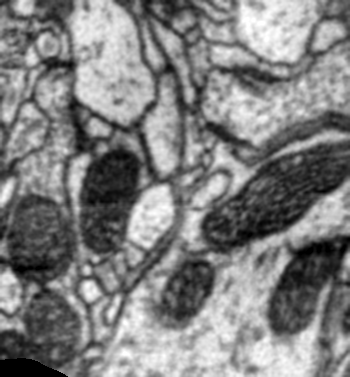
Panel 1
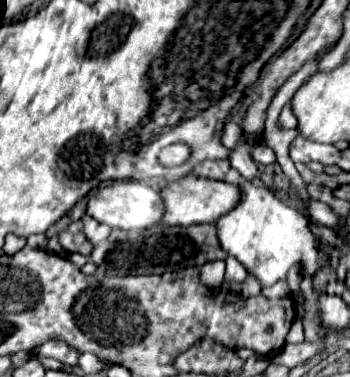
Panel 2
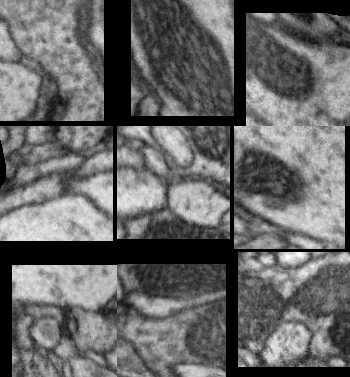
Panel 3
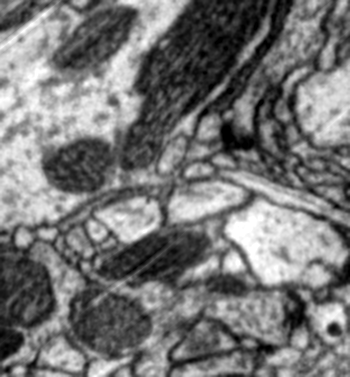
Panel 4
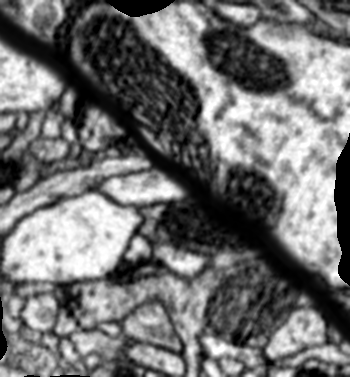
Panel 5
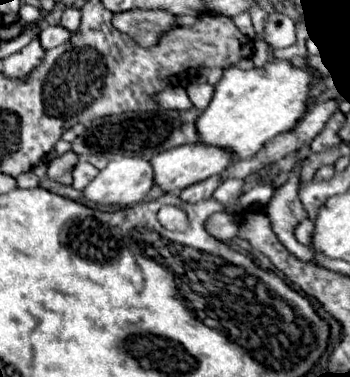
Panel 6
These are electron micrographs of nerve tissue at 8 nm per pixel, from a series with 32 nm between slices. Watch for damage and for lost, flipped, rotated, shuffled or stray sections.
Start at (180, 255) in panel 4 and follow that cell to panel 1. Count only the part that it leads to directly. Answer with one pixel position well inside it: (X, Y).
(121, 162)

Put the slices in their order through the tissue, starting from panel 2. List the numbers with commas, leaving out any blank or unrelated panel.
2, 6, 4, 5, 3, 1

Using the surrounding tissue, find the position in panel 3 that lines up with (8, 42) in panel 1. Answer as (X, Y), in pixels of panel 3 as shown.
(47, 374)

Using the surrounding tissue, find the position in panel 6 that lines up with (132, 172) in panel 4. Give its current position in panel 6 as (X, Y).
(133, 222)

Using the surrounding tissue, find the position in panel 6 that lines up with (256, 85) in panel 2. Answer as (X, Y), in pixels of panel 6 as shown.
(276, 268)

